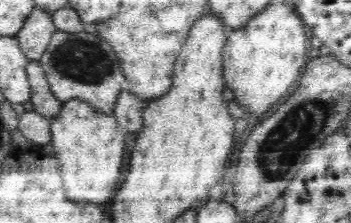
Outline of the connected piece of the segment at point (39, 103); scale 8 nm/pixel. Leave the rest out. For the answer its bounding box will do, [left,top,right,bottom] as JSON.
[26,61,63,118]

